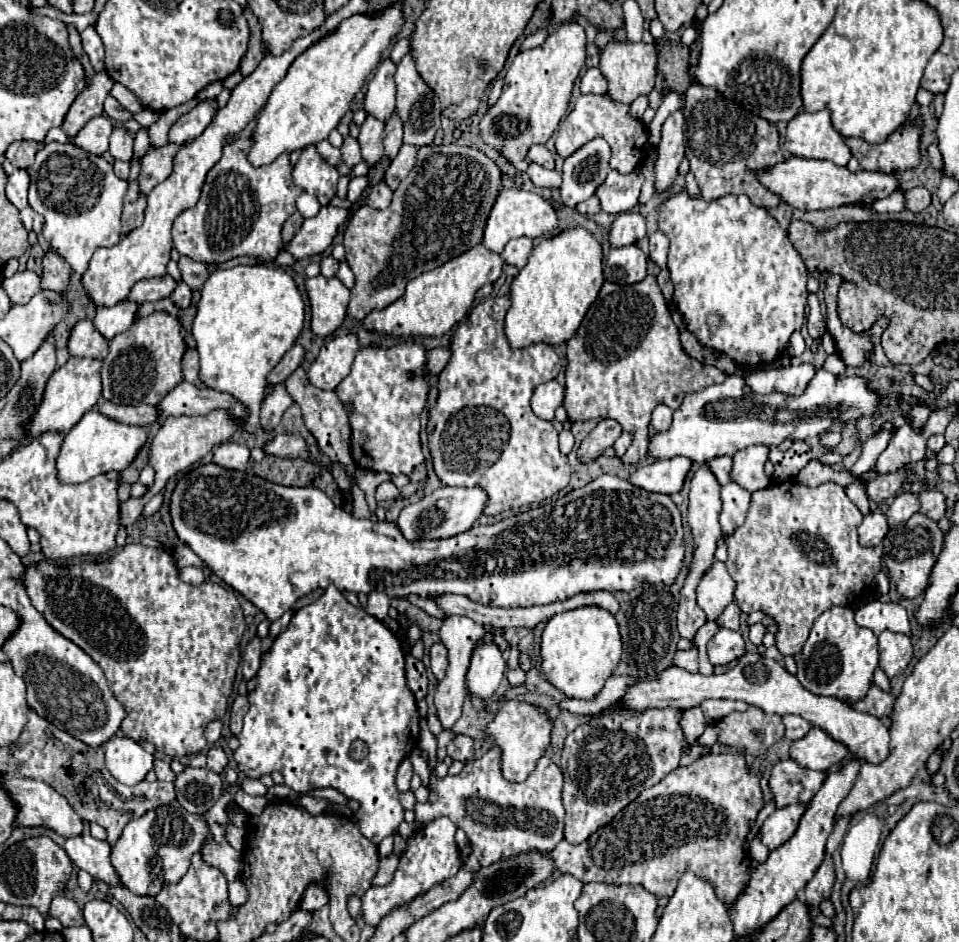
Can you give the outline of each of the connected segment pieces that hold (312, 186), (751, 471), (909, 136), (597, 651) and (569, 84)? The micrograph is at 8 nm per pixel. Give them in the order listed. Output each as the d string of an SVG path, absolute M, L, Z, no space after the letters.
M306 146L298 164L294 166L294 182L306 192L314 194L320 204L328 204L336 192L338 172L322 160L316 146Z
M750 446L734 454L732 472L730 478L746 488L748 492L762 490L770 486L770 478L764 474L764 462L768 460L768 448L766 446Z
M918 118L912 126L898 128L882 144L866 144L862 138L846 138L846 144L856 156L862 170L872 172L898 172L914 168L920 162L918 140L920 140L922 120Z
M584 606L552 616L540 636L540 672L568 698L592 700L614 674L622 654L622 640L614 616L598 606Z
M564 22L546 42L534 50L520 52L506 72L504 88L494 106L482 116L478 130L482 140L498 150L520 172L528 168L526 154L532 144L546 144L568 112L574 80L586 58L586 34L578 22Z

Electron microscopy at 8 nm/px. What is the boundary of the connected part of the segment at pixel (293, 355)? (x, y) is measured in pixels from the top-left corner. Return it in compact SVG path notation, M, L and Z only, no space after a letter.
M294 344L286 354L284 358L278 362L278 366L274 366L274 370L268 374L268 384L278 384L278 382L284 382L304 360L304 348L300 344Z

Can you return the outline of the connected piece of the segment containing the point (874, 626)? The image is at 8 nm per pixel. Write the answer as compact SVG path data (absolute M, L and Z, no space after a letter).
M880 600L868 602L856 610L856 622L858 626L870 628L876 636L882 634L884 630L912 636L906 610L896 602L880 602Z

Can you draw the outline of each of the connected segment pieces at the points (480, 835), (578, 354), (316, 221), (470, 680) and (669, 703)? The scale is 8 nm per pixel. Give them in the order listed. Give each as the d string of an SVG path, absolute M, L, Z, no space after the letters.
M494 746L484 756L468 762L458 776L438 778L438 776L434 776L434 772L430 772L430 790L436 792L438 800L434 804L416 802L414 804L414 814L416 814L414 822L418 828L422 828L428 822L436 820L438 816L450 818L458 828L462 828L466 832L472 854L478 858L480 866L490 866L490 862L496 862L498 858L510 858L518 852L526 852L532 848L550 852L564 838L564 806L562 806L562 798L560 798L562 784L564 784L562 770L548 756L542 756L536 762L536 768L528 774L528 778L524 782L506 780L502 776L502 768L500 768L500 748Z
M646 276L642 282L620 286L604 282L596 302L588 308L584 322L580 324L576 336L568 340L568 366L566 366L566 396L564 408L572 422L590 420L590 418L614 418L620 426L632 434L632 444L626 454L620 458L622 464L638 464L648 458L648 426L650 414L658 404L666 404L672 410L678 410L684 396L698 392L712 384L722 384L726 374L714 366L706 366L696 358L688 356L680 344L680 330L676 328L672 314L666 306L662 290L656 282L656 276Z
M322 206L314 218L304 220L300 232L294 236L290 246L286 246L286 250L292 252L292 256L298 260L322 254L332 244L338 226L346 218L348 210L336 206Z
M494 644L476 646L468 674L466 674L466 692L470 696L480 698L480 700L488 700L496 692L496 688L500 686L500 682L504 678L504 670L506 670L506 662L502 660L502 652L498 650L498 646L494 646Z
M744 654L738 664L720 674L720 676L702 676L702 674L690 674L684 668L678 666L670 666L666 670L662 670L662 674L658 674L652 680L642 680L642 682L634 682L626 686L624 696L618 700L618 704L632 712L632 714L640 714L644 710L650 708L692 708L692 706L700 706L704 700L708 698L730 698L730 700L744 700L746 704L758 706L768 714L798 714L804 720L812 722L814 726L826 730L826 734L830 734L834 740L842 742L848 752L852 756L858 756L866 762L878 764L882 762L882 758L886 758L888 744L890 744L890 732L888 726L868 714L868 712L858 712L850 706L846 706L844 702L840 702L838 698L828 698L828 696L816 696L810 690L806 690L796 676L788 674L776 660L768 660L760 654Z

